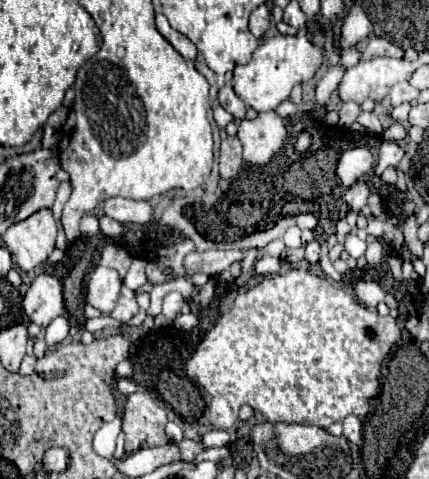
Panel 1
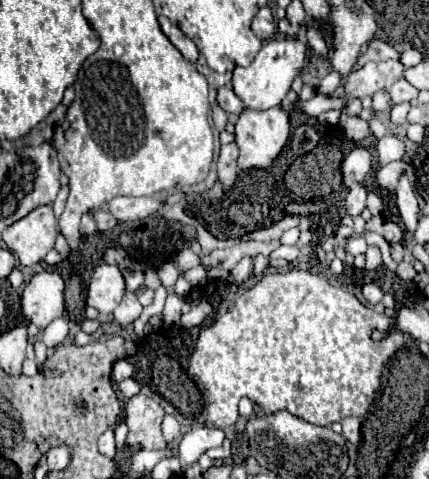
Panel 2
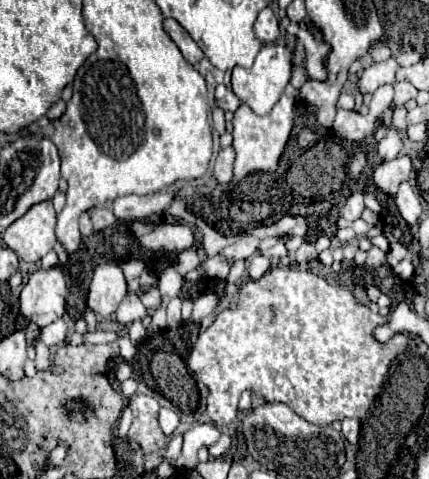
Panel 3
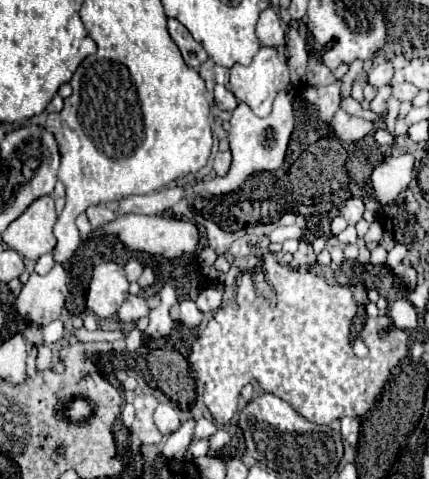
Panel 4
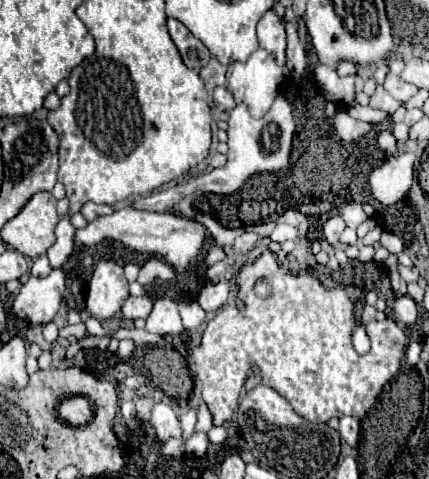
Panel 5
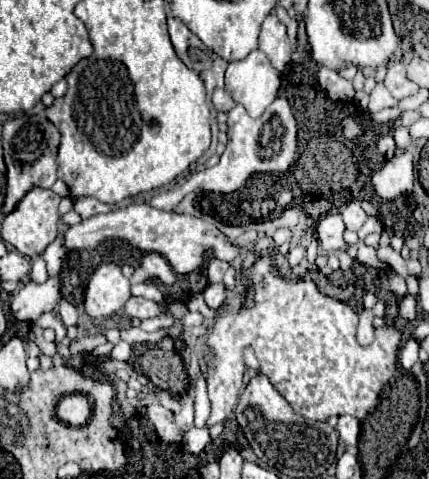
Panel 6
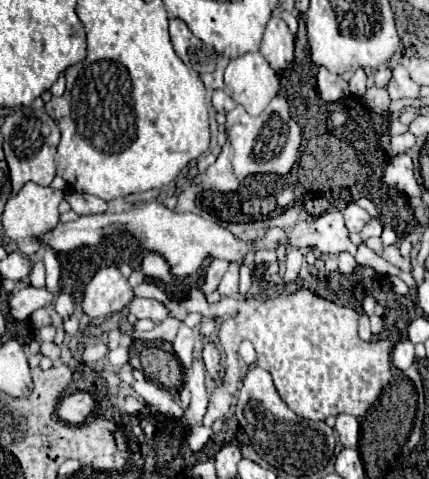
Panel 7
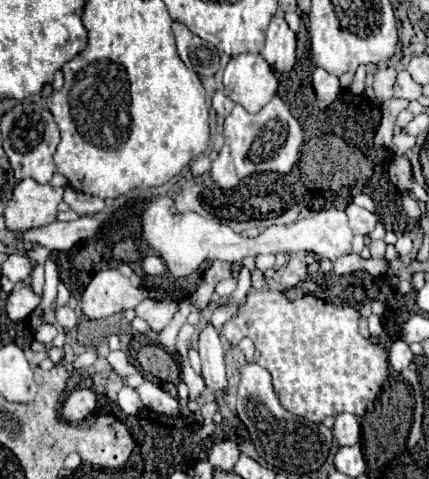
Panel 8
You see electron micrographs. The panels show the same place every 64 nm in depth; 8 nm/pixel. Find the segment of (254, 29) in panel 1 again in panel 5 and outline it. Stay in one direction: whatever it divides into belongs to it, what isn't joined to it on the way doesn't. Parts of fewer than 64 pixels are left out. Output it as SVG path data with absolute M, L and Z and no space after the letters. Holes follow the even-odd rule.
M268 10L258 22L258 42L260 48L268 50L278 66L286 66L286 32L282 20Z

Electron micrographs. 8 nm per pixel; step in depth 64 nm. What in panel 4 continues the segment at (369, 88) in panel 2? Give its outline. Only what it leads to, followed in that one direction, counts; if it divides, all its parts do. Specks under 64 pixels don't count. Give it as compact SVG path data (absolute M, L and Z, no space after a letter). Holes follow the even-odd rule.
M384 60L384 62L378 62L378 64L370 70L368 82L370 82L372 86L380 88L380 86L388 84L388 82L392 80L392 76L394 76L394 68L392 68L392 64L390 64L388 60Z

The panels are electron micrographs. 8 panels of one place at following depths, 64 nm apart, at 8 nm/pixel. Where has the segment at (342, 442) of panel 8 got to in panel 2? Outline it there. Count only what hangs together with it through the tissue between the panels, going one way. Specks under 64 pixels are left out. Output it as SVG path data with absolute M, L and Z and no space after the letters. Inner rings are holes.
M344 418L342 420L342 434L352 442L358 444L360 442L360 418Z

